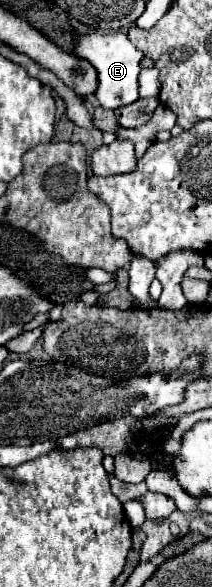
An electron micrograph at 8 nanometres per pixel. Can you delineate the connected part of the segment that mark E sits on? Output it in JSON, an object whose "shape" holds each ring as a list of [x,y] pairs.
{"shape":[[[111,31],[111,33],[79,33],[77,35],[77,47],[75,47],[75,55],[79,55],[81,59],[87,59],[95,71],[97,71],[97,85],[99,89],[95,89],[95,97],[99,99],[103,109],[119,109],[123,105],[129,105],[133,101],[139,99],[139,63],[145,57],[129,39],[125,33],[121,31]]]}

